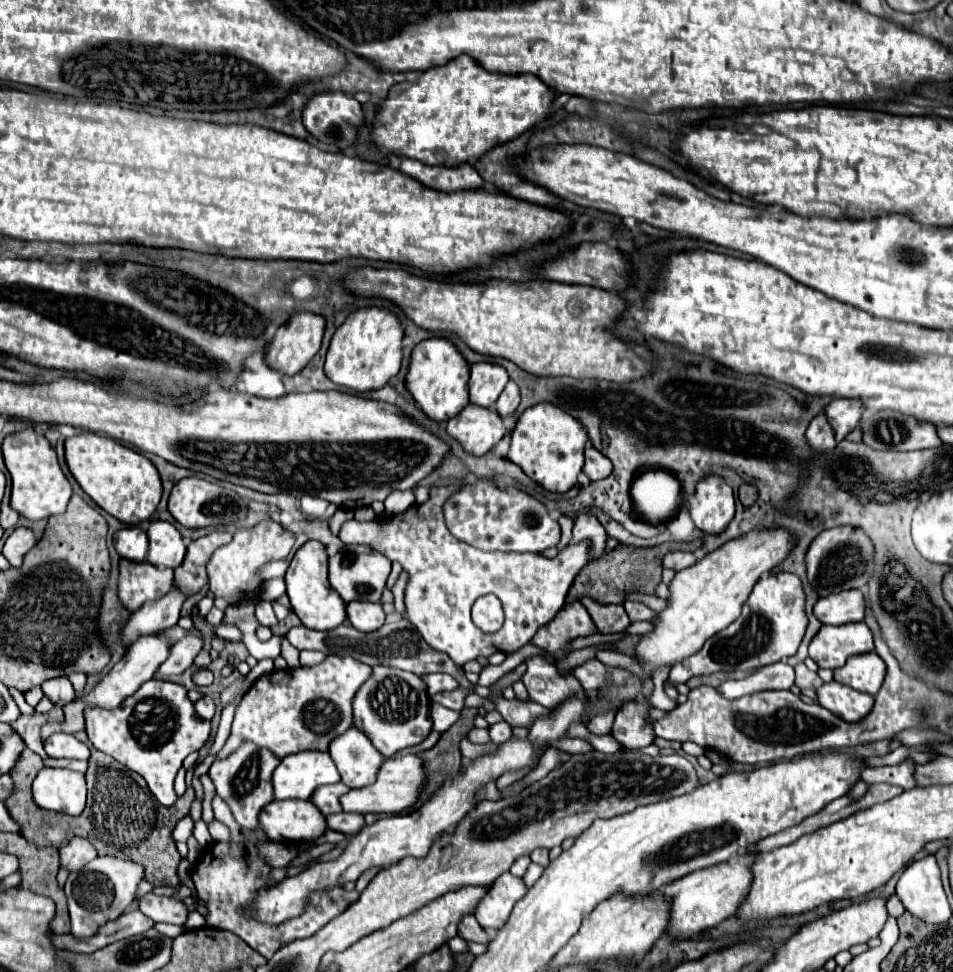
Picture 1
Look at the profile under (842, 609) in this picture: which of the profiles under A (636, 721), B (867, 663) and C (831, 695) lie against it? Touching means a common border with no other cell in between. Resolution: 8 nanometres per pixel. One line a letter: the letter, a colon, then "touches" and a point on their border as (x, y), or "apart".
A: apart
B: apart
C: apart

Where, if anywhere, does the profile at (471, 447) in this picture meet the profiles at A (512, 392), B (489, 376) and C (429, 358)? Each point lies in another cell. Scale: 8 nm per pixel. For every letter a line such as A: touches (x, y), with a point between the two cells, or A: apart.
A: touches (497, 413)
B: touches (480, 406)
C: touches (458, 413)

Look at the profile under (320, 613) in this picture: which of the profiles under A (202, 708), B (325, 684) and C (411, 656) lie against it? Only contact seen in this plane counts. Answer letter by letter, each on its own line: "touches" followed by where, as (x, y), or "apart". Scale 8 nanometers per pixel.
A: apart
B: apart
C: touches (322, 630)

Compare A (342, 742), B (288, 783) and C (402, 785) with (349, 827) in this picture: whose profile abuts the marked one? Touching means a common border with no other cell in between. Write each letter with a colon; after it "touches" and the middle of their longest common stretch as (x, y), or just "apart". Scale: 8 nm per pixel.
A: apart
B: apart
C: touches (352, 811)

